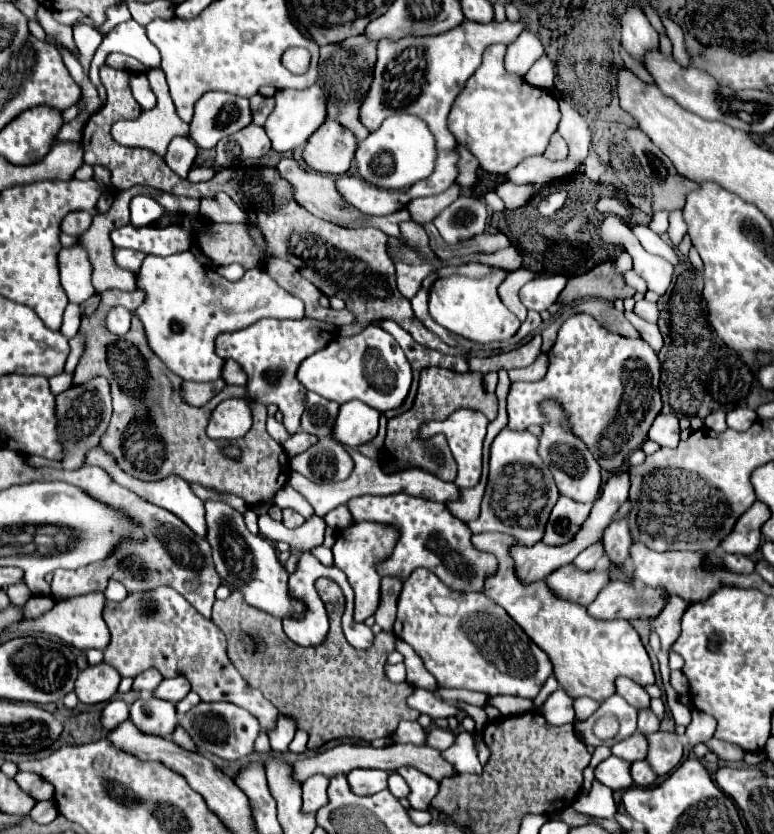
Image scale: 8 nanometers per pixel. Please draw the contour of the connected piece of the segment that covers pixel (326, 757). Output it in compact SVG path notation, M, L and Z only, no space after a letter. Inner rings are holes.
M339 744L339 746L333 746L329 750L323 750L311 758L303 758L303 760L297 760L295 762L295 778L299 778L299 782L305 782L309 776L313 774L323 774L327 778L333 778L335 774L343 772L351 772L355 768L381 768L381 770L387 770L387 772L393 772L401 766L413 766L421 772L425 772L427 776L431 776L433 780L441 782L445 776L453 776L455 770L451 764L447 764L443 758L441 758L441 752L431 748L431 746L415 746L415 744L391 744L391 746L385 746L385 748L373 748L371 744Z

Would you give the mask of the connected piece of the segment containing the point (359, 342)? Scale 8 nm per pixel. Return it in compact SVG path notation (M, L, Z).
M367 326L359 334L353 334L353 336L337 336L329 346L305 358L299 364L297 380L309 392L315 392L327 400L333 400L339 404L345 404L349 400L361 400L379 412L387 412L387 410L399 408L403 400L407 398L409 386L411 386L411 364L391 334L387 334L379 326Z

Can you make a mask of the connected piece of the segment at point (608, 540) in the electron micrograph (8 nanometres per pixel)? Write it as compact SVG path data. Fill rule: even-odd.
M613 520L603 534L603 546L605 546L607 560L613 566L623 566L629 560L631 544L633 540L631 540L627 520Z

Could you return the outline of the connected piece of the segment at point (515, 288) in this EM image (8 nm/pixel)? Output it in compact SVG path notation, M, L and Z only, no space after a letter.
M524 268L524 273L514 272L512 275L510 274L509 279L503 281L499 286L499 296L501 296L503 304L505 304L511 312L515 312L521 322L525 321L527 312L525 312L525 306L521 304L521 300L519 300L519 290L536 276L536 273Z

